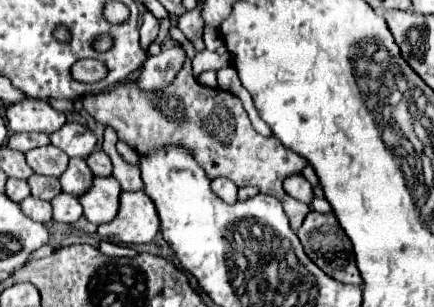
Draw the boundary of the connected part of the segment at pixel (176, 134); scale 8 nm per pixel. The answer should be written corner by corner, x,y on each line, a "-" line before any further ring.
190,60
184,62
174,82
158,92
142,94
136,82
132,82
120,84
108,92
86,96
82,102
98,124
114,128
118,140
132,146
138,154
150,154
152,150
164,146
184,146
190,154
194,154
196,162
204,168
210,180
224,176
238,188
256,186
262,194
276,196
284,206
292,230
298,230
310,212
308,204
294,200
282,188
284,178
300,174
308,162
300,154
284,148
278,138
264,138
252,130
248,114
234,94
198,84
192,76

